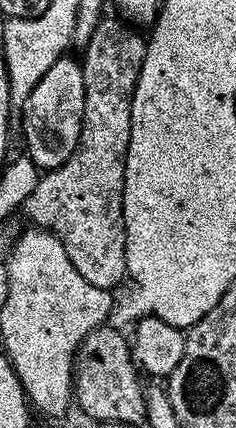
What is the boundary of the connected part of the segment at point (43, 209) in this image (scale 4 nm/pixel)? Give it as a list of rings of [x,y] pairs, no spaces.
[[[116,16],[105,17],[104,21],[98,24],[98,32],[94,32],[94,40],[90,40],[86,53],[82,58],[84,67],[84,79],[86,80],[86,112],[84,113],[84,127],[82,128],[82,136],[78,148],[74,152],[74,156],[70,156],[70,160],[66,160],[66,164],[62,168],[58,168],[54,172],[48,172],[41,177],[37,186],[31,187],[28,203],[25,204],[24,210],[28,213],[28,218],[33,227],[39,228],[41,231],[50,233],[56,237],[66,248],[66,252],[70,256],[70,260],[74,264],[74,268],[78,268],[78,272],[90,284],[94,284],[94,288],[102,288],[103,290],[115,291],[115,286],[120,286],[129,277],[128,257],[126,256],[126,224],[124,223],[124,193],[126,192],[126,160],[128,159],[128,149],[130,148],[130,136],[132,135],[132,109],[134,108],[134,96],[138,88],[138,80],[142,76],[142,64],[144,57],[148,51],[145,39],[139,38],[137,31],[133,29],[129,23],[121,20]]]

